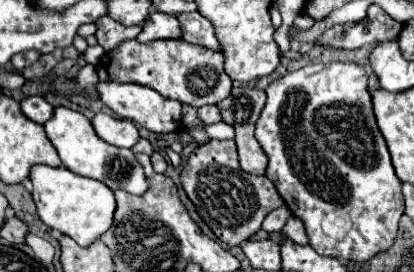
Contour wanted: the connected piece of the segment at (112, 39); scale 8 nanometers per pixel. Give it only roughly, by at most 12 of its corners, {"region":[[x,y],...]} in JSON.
{"region":[[110,16],[98,20],[96,38],[104,52],[136,38],[142,26],[122,26]]}

